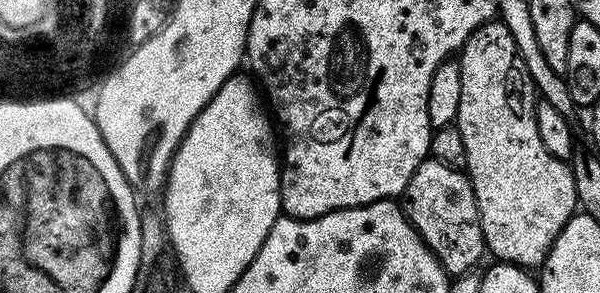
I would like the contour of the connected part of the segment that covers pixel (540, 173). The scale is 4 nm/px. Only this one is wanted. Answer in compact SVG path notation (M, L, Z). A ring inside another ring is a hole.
M493 19L485 21L483 25L479 25L470 35L470 39L464 44L463 49L460 50L458 60L460 63L460 74L462 75L462 103L458 103L458 115L454 124L457 131L462 135L462 144L466 147L466 172L470 180L472 180L472 186L474 187L480 226L482 227L482 235L484 236L487 252L489 254L493 253L494 256L492 257L497 262L508 262L514 265L521 265L529 271L535 270L537 267L543 266L544 260L548 258L548 253L552 249L552 244L555 243L562 231L562 227L566 227L566 223L577 212L578 202L575 177L572 174L569 162L560 161L554 155L550 155L550 151L546 151L546 143L542 143L542 135L538 135L538 119L536 118L538 94L536 84L530 79L530 71L526 71L526 63L514 43L514 35L510 35L510 31L506 28L504 22L499 19Z

